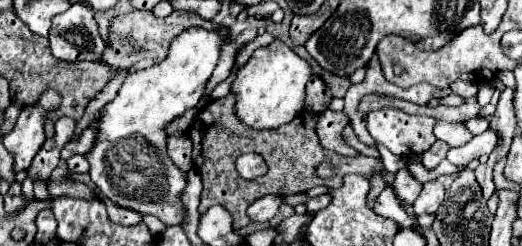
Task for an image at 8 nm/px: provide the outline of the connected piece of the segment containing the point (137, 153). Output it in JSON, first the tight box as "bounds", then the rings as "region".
{"bounds":[85,25,229,225],"region":[[[221,25],[217,31],[207,31],[201,27],[189,27],[183,33],[179,33],[169,47],[167,57],[161,63],[155,63],[153,67],[141,69],[141,71],[133,71],[127,75],[127,79],[123,81],[117,97],[107,103],[101,111],[101,121],[95,125],[99,129],[97,141],[93,145],[93,149],[85,155],[91,169],[91,181],[103,191],[103,195],[107,199],[111,199],[113,203],[133,209],[137,213],[149,213],[159,217],[165,225],[181,225],[183,221],[183,205],[179,203],[179,193],[185,187],[187,175],[183,175],[175,163],[171,163],[167,149],[165,149],[165,139],[167,135],[163,133],[163,127],[167,123],[171,123],[175,117],[183,115],[187,109],[195,107],[197,101],[201,99],[201,95],[205,93],[205,85],[209,81],[209,77],[213,75],[221,51],[227,45],[227,37],[229,37],[229,27]]]}

